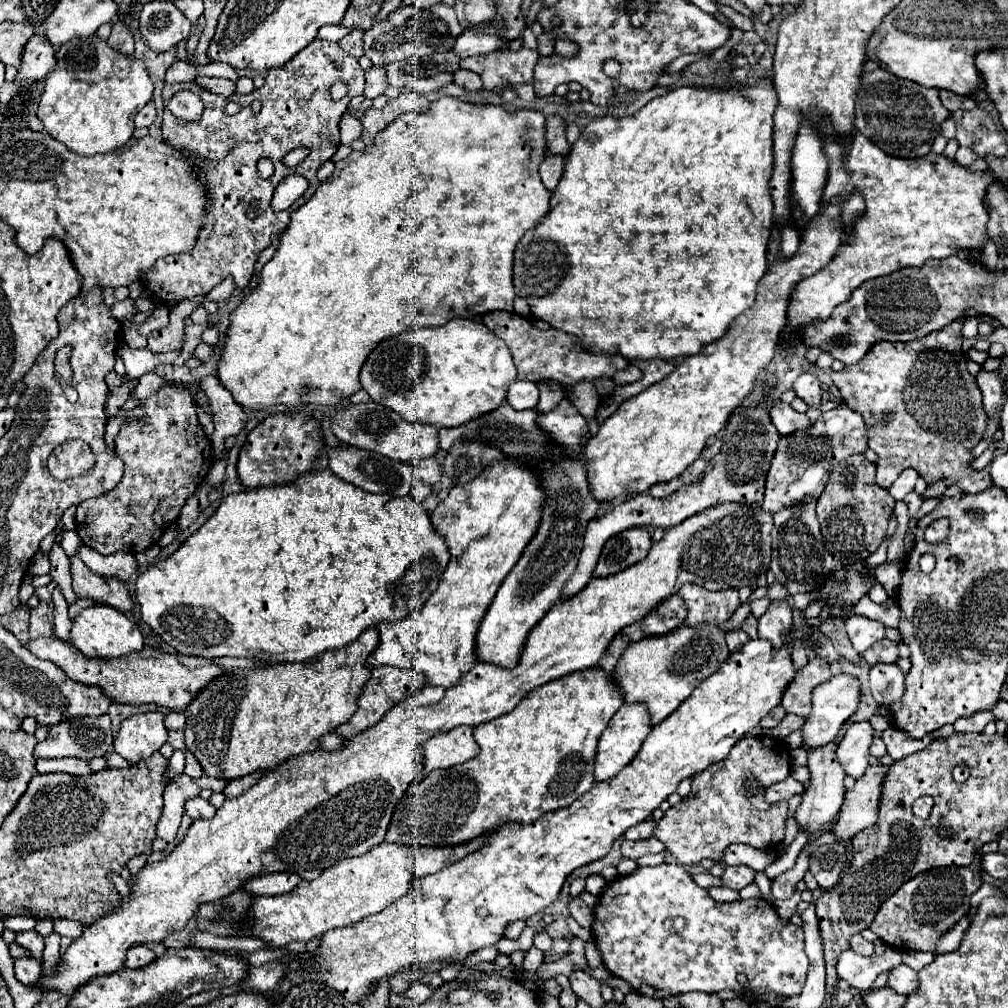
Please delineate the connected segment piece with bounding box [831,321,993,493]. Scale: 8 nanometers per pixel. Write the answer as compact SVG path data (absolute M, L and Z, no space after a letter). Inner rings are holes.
M953 321L941 331L909 343L875 343L855 365L831 373L843 403L865 419L869 447L879 455L877 485L887 489L903 469L913 467L929 485L945 479L949 487L959 485L965 493L983 493L993 486L989 473L967 467L973 459L971 449L985 431L987 415L983 415L975 377L967 371L961 341L961 321ZM957 387L965 393L957 405L951 405L943 395L947 397Z

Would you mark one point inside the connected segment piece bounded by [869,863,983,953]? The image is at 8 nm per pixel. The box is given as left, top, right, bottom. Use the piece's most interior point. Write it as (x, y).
(923, 909)

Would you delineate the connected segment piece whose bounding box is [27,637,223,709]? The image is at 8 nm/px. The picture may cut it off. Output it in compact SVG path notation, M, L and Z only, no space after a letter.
M41 637L27 643L27 649L39 657L53 661L61 667L67 677L83 685L97 685L101 687L111 699L119 703L157 703L167 709L185 709L191 699L217 675L223 673L217 665L203 657L185 657L179 653L165 653L143 647L135 655L127 655L127 659L111 659L111 663L99 663L97 659L87 659L81 655L71 643L65 643L57 637Z

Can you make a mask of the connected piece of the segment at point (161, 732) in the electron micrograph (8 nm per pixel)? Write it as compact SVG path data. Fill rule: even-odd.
M161 711L137 713L121 723L119 735L113 741L115 753L131 763L145 761L167 741L167 729L163 725L165 715Z

